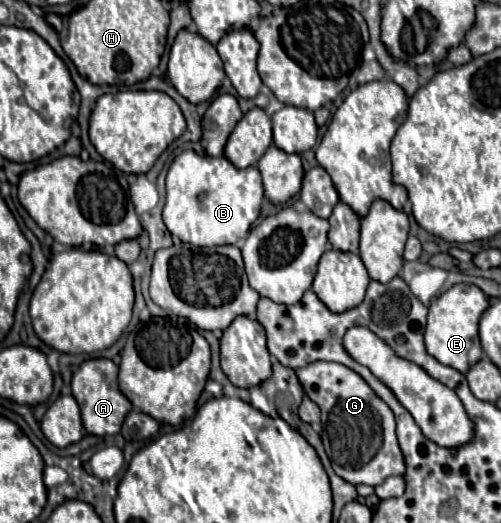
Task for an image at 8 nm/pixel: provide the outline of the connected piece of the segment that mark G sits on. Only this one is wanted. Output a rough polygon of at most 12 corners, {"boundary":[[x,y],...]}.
{"boundary":[[351,368],[295,370],[337,476],[377,486],[405,462],[391,408]]}

